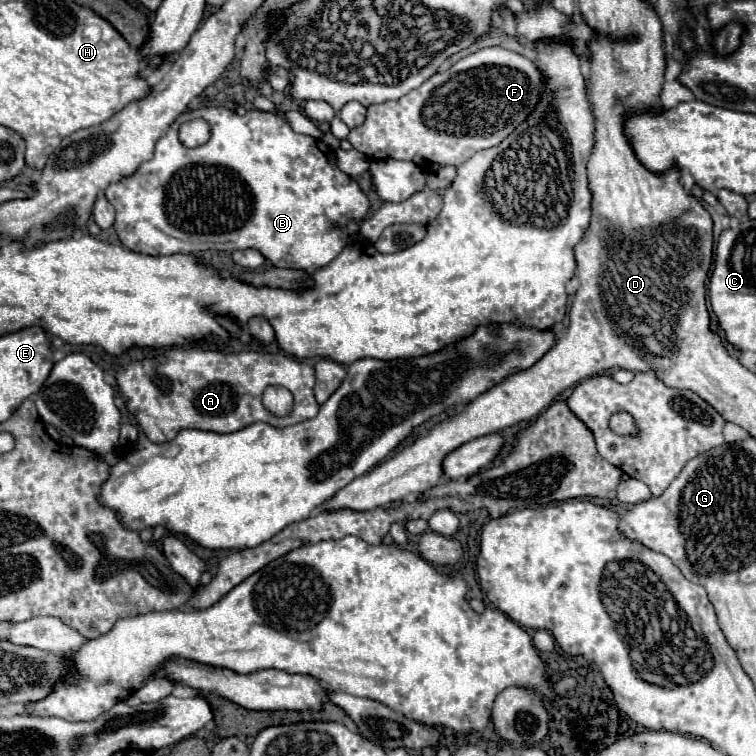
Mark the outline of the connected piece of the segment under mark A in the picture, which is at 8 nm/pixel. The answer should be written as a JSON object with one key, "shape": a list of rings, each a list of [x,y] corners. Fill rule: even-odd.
{"shape":[[[171,347],[161,359],[131,361],[127,367],[119,369],[115,377],[127,411],[137,419],[139,427],[153,443],[171,441],[187,427],[213,433],[235,433],[253,423],[269,423],[283,429],[315,417],[319,411],[313,395],[313,365],[263,349],[223,353],[197,347]],[[267,385],[281,385],[293,393],[295,407],[287,417],[279,419],[261,405],[261,395]]]}

